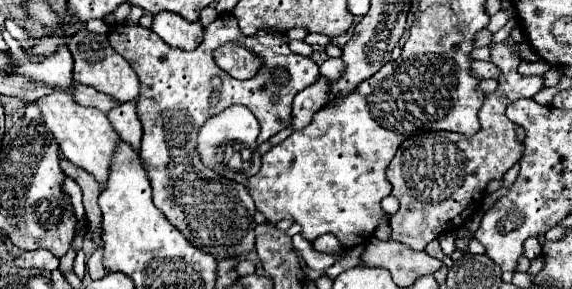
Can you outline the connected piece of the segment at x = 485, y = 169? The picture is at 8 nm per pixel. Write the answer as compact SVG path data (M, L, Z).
M506 40L506 42L500 42L490 48L490 60L494 62L494 66L500 68L500 76L496 78L498 88L496 88L496 92L492 92L484 98L484 104L478 112L482 130L474 138L462 138L460 134L454 134L454 132L426 132L422 136L404 140L402 146L398 148L398 154L392 158L390 166L386 170L388 182L392 184L392 196L396 196L400 202L400 210L390 218L392 240L402 242L414 250L424 250L426 244L432 242L434 238L438 238L440 234L458 230L464 224L464 220L480 206L488 182L500 180L516 162L520 162L520 158L524 154L524 144L518 142L516 132L514 132L514 122L510 122L506 118L506 108L508 108L508 104L520 100L520 98L532 98L538 90L544 88L544 84L542 84L542 76L520 76L518 74L516 68L522 59L516 52L516 44Z

